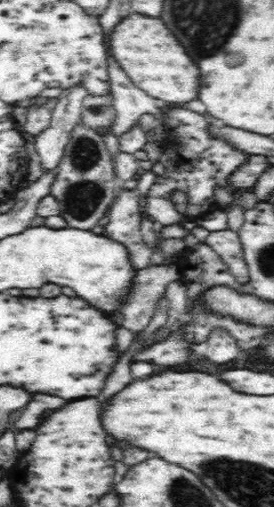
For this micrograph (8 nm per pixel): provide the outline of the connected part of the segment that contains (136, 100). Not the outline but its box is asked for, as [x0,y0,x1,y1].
[109,57,165,138]

